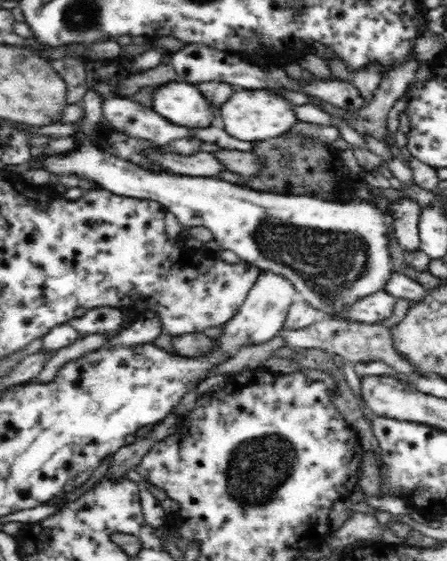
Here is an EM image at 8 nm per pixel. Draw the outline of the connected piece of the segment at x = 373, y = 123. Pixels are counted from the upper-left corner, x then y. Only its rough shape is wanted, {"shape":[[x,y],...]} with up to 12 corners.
{"shape":[[419,58],[380,79],[359,111],[309,96],[313,106],[387,144],[388,113],[414,83]]}

